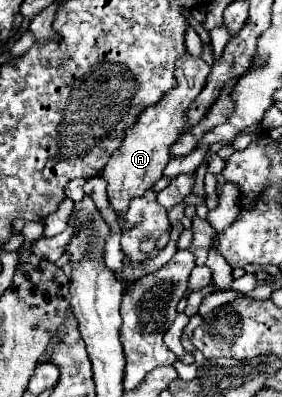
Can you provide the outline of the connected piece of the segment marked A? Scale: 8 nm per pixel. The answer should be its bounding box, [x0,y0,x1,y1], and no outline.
[103,54,211,224]

